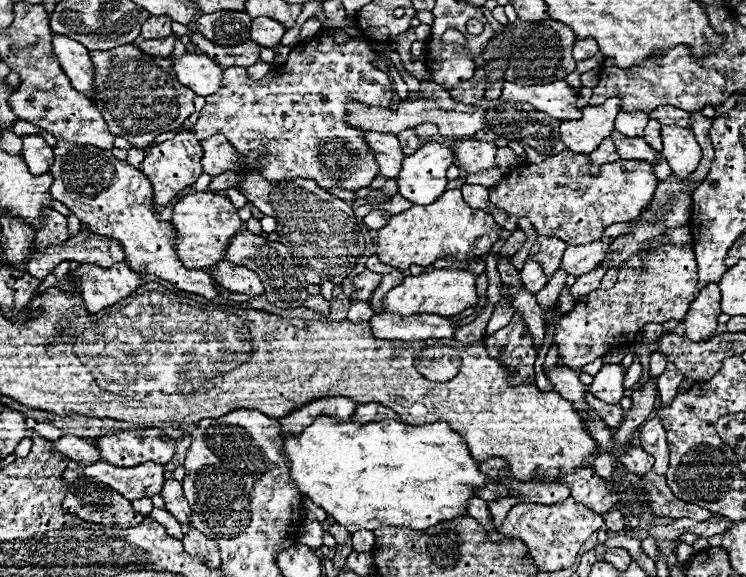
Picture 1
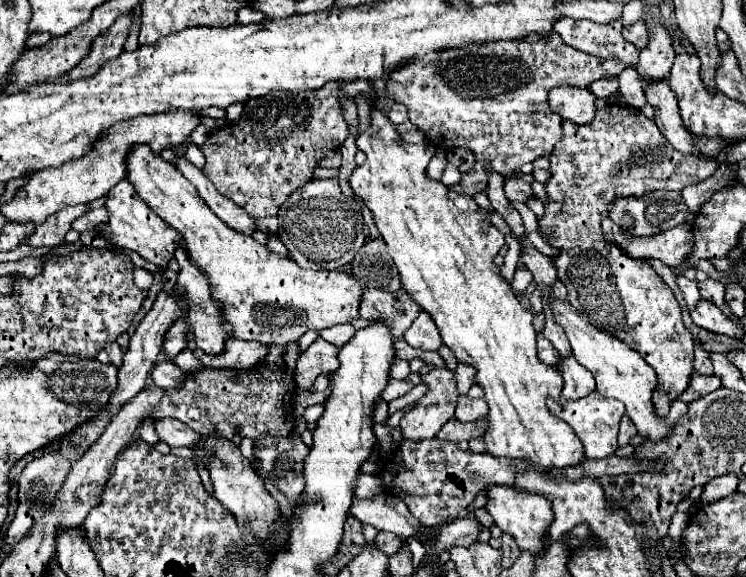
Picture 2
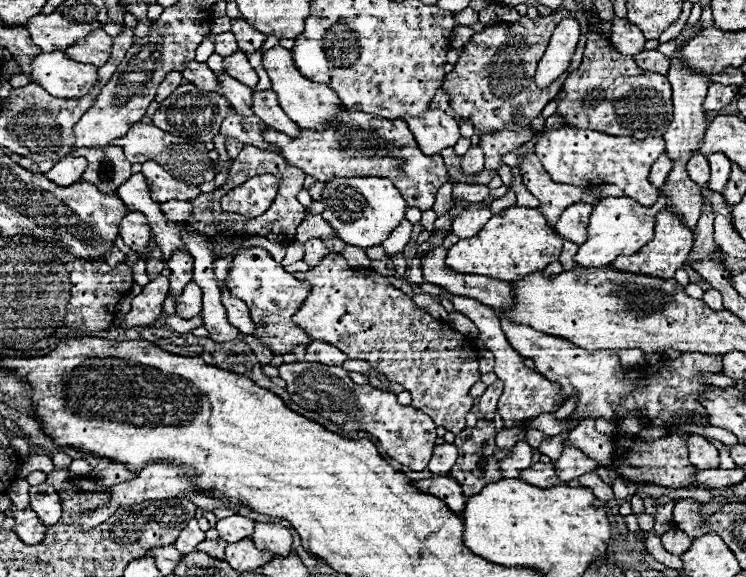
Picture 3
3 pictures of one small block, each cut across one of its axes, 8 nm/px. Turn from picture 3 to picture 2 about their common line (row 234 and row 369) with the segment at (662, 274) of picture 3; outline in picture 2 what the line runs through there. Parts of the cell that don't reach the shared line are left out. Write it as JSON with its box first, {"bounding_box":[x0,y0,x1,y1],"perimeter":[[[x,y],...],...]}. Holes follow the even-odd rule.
{"bounding_box":[540,104,718,418],"perimeter":[[[608,104],[606,108],[596,112],[590,124],[578,126],[570,120],[564,120],[562,128],[562,140],[556,144],[550,156],[552,176],[546,184],[550,200],[546,204],[544,218],[540,218],[540,230],[548,234],[548,244],[560,250],[560,256],[552,258],[552,262],[556,262],[558,278],[564,280],[568,288],[568,302],[596,328],[612,332],[616,338],[624,340],[656,370],[658,386],[652,394],[652,402],[656,416],[666,418],[670,412],[670,404],[688,388],[688,380],[694,372],[692,334],[682,324],[682,308],[674,298],[672,290],[662,282],[662,278],[652,270],[650,264],[646,264],[644,260],[632,260],[630,256],[624,256],[620,248],[608,244],[602,236],[600,222],[608,216],[606,208],[616,196],[642,196],[654,190],[682,190],[690,184],[700,184],[702,180],[712,176],[718,164],[710,158],[684,156],[676,152],[668,144],[668,140],[660,136],[660,130],[656,128],[654,120],[648,120],[640,110],[630,106]]]}

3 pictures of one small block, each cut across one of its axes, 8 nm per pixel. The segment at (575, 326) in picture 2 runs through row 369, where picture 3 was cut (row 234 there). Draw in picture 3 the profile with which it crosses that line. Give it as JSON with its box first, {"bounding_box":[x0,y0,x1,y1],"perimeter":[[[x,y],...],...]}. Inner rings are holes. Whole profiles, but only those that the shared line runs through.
{"bounding_box":[574,194,666,268],"perimeter":[[[660,194],[658,200],[654,202],[654,206],[650,206],[650,208],[642,208],[636,200],[626,198],[626,196],[602,198],[590,214],[590,222],[586,226],[588,238],[578,248],[578,252],[574,256],[574,262],[580,268],[598,268],[598,266],[608,266],[620,254],[624,254],[624,256],[636,254],[648,240],[652,240],[654,214],[658,210],[662,210],[664,206],[666,206],[666,196],[664,194]]]}

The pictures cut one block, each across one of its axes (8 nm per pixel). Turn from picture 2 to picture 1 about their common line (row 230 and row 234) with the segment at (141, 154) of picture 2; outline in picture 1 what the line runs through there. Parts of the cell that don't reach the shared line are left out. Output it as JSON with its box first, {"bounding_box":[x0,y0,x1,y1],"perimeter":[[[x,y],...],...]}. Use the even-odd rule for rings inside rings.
{"bounding_box":[172,192,246,268],"perimeter":[[[194,192],[184,196],[172,212],[172,224],[178,232],[176,250],[184,266],[188,268],[208,268],[218,260],[224,260],[224,250],[228,250],[228,242],[232,242],[234,234],[246,230],[246,222],[240,220],[238,208],[226,198],[214,192]]]}

